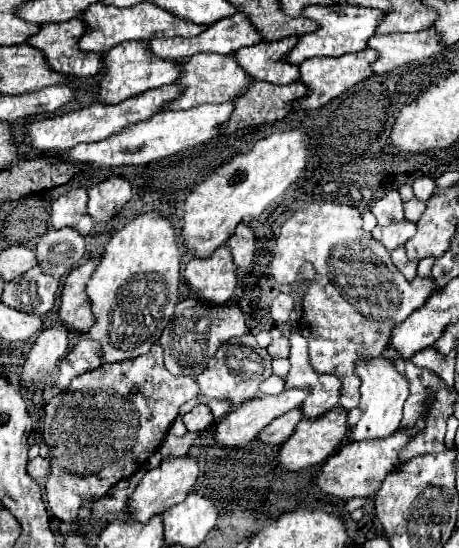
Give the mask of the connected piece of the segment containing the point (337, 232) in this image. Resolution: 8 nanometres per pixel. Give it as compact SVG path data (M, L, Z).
M314 202L302 206L282 224L272 248L270 274L278 284L298 280L298 268L304 262L316 266L316 282L306 292L300 330L308 340L310 364L316 372L334 374L342 382L340 406L352 410L358 406L360 378L354 374L354 362L360 356L382 354L386 338L398 322L404 322L430 294L438 292L434 278L416 276L412 282L394 266L390 252L362 228L362 216L354 206L340 202Z

